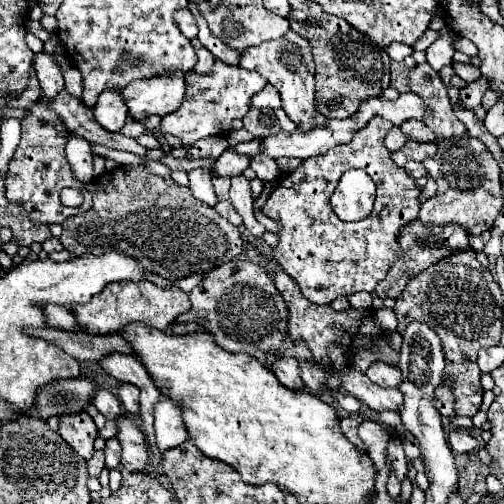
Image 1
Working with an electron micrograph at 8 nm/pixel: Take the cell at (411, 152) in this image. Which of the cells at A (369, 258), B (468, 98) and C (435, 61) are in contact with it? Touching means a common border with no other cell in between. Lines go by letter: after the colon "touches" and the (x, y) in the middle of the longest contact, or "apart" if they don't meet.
A: touches (394, 161)
B: apart
C: apart

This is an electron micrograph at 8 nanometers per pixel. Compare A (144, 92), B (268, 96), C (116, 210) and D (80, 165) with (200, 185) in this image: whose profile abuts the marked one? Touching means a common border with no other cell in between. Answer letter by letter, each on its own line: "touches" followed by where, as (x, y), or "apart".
A: apart
B: apart
C: touches (198, 200)
D: apart

